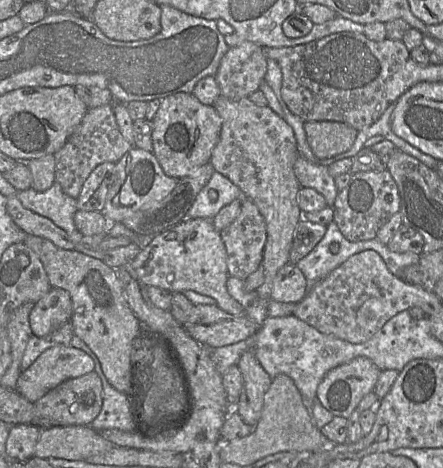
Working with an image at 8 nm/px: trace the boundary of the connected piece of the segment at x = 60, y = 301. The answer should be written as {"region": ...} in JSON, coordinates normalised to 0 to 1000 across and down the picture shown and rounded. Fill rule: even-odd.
{"region":[[[117,613],[86,645],[74,650],[65,688],[74,716],[104,720],[160,686],[165,650],[158,628]]]}

